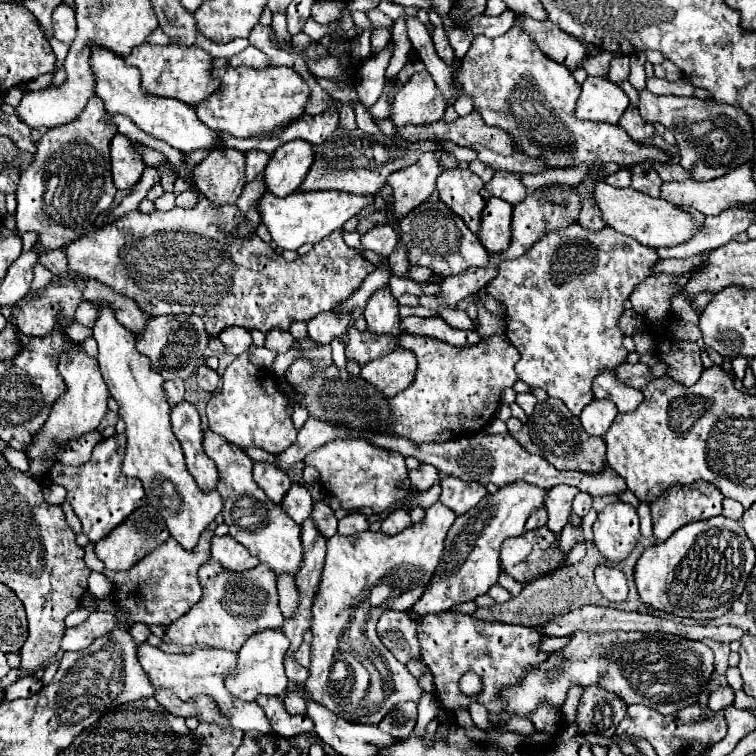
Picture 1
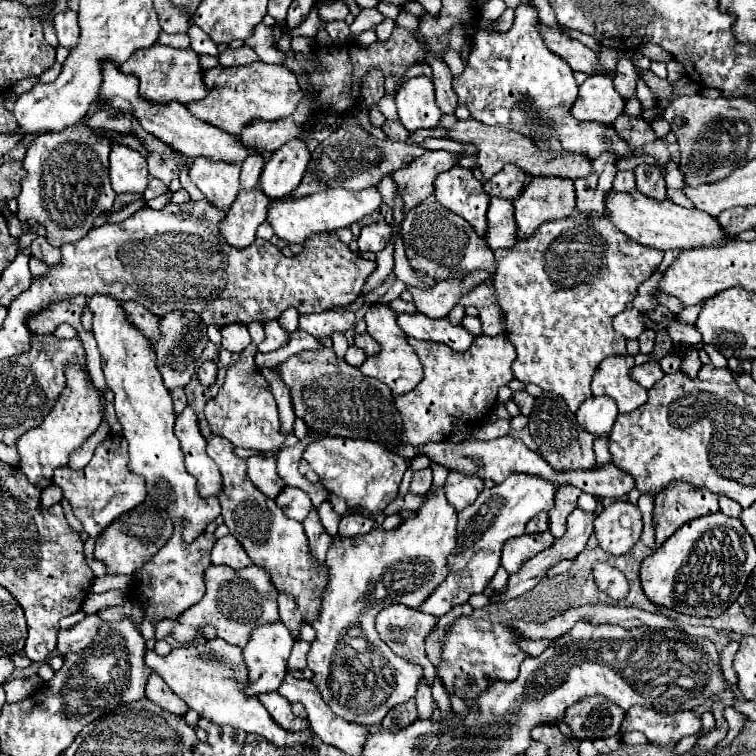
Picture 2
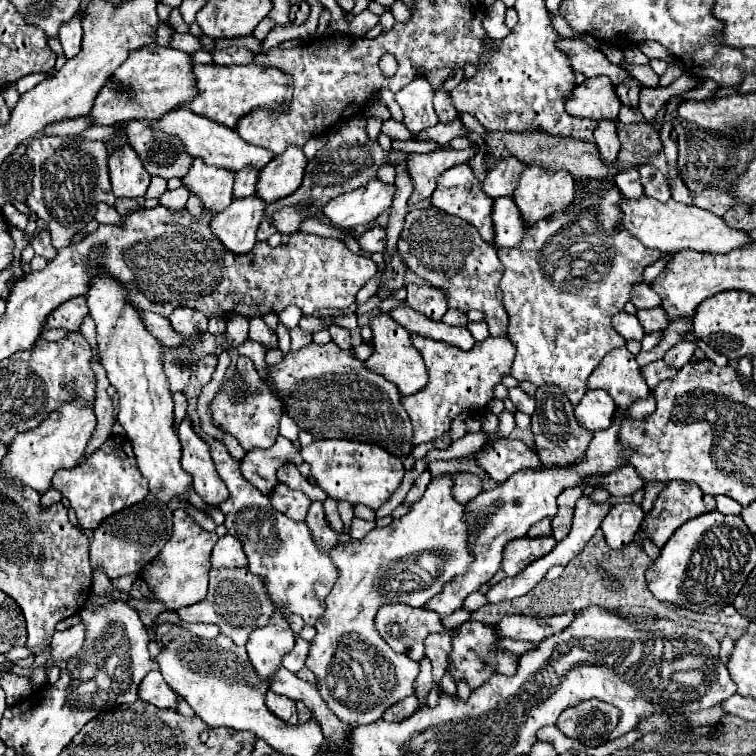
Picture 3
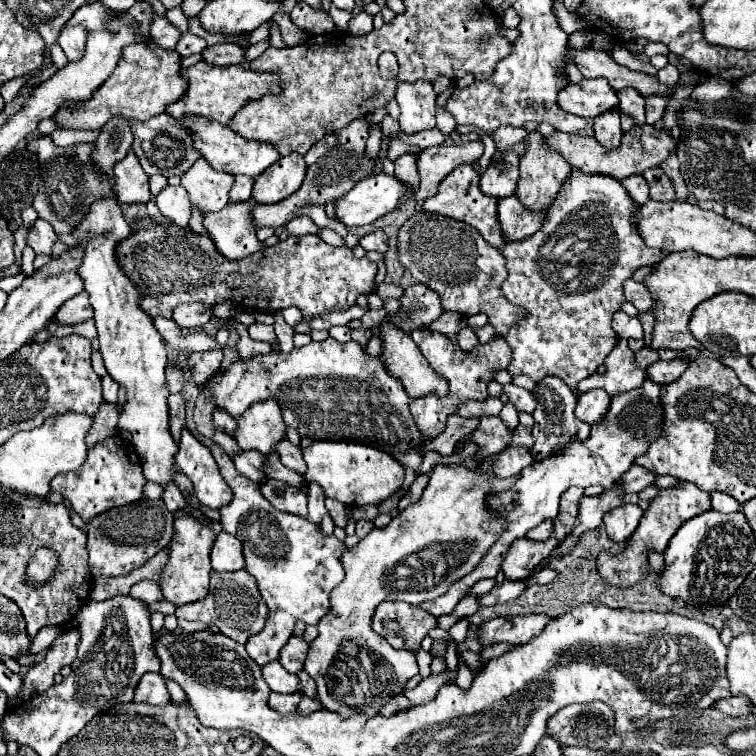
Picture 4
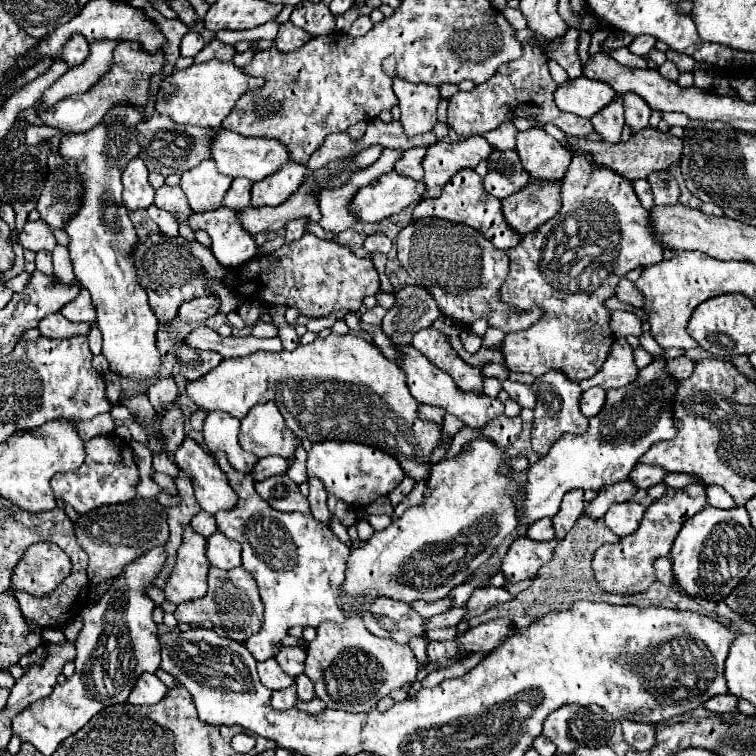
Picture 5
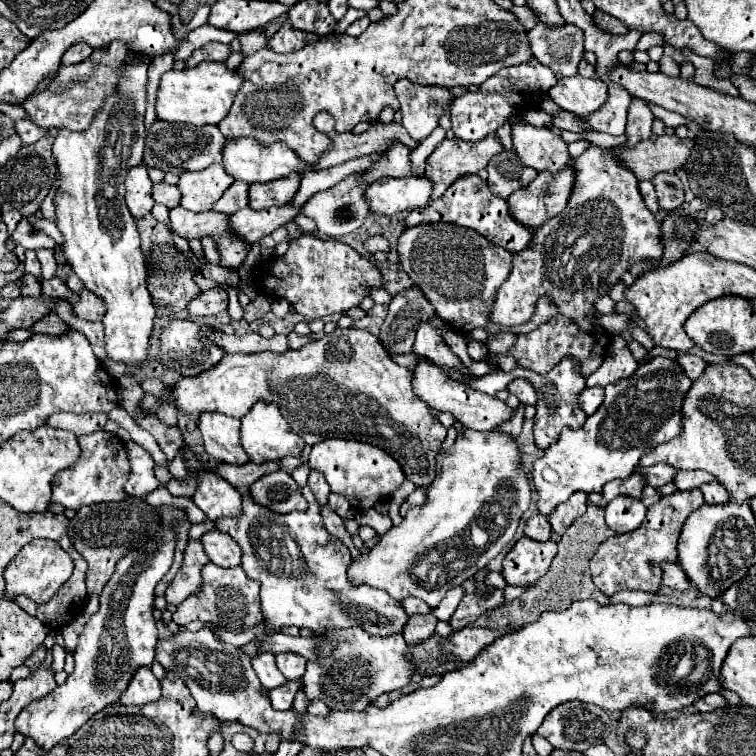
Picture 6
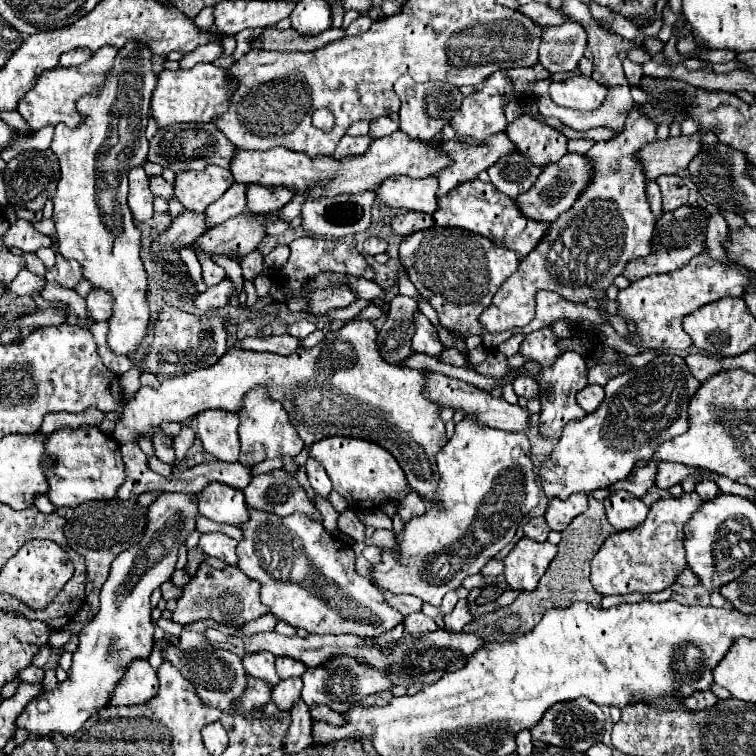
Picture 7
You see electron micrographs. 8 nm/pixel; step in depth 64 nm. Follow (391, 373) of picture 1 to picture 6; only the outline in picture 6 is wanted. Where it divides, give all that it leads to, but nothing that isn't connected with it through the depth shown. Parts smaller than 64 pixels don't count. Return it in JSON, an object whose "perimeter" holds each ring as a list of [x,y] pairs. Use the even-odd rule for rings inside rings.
{"perimeter":[[[420,360],[420,364],[414,368],[414,382],[412,384],[414,384],[416,396],[420,396],[420,400],[424,400],[430,408],[434,408],[438,412],[446,410],[446,412],[454,414],[466,428],[472,428],[472,430],[494,430],[514,416],[514,410],[506,402],[498,400],[496,396],[488,396],[484,392],[478,392],[462,382],[452,380],[444,370],[430,364],[428,360]]]}

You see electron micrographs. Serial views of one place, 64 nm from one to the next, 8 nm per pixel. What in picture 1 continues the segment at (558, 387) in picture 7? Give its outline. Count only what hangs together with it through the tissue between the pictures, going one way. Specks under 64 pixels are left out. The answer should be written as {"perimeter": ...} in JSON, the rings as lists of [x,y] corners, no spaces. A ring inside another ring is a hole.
{"perimeter":[[[548,398],[546,402],[536,404],[534,414],[528,418],[530,438],[536,446],[540,446],[544,460],[548,460],[558,470],[578,470],[596,474],[604,468],[606,458],[606,446],[604,440],[598,436],[588,436],[584,428],[580,426],[580,420],[568,412],[568,408],[562,404],[562,400]]]}

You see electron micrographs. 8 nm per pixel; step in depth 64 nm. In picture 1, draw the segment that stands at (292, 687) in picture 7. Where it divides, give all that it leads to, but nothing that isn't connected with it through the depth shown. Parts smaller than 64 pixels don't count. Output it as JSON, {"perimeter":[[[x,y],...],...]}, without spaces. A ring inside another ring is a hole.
{"perimeter":[[[258,696],[256,702],[264,708],[270,724],[272,724],[272,732],[284,738],[292,738],[304,732],[312,732],[312,722],[310,718],[304,716],[292,716],[286,712],[284,708],[284,700],[282,698],[270,698],[270,696]]]}

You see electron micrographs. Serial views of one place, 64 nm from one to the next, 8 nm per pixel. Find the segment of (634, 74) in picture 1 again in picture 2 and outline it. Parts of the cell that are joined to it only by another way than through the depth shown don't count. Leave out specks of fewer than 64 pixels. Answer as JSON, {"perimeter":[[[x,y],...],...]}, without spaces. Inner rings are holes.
{"perimeter":[[[638,78],[638,100],[642,102],[642,108],[654,108],[654,102],[656,102],[656,94]]]}

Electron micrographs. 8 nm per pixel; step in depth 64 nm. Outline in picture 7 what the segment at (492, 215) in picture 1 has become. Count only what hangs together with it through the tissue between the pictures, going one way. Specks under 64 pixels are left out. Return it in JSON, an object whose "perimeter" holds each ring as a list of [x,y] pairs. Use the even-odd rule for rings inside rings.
{"perimeter":[[[568,152],[560,158],[560,164],[548,164],[548,168],[544,168],[544,172],[538,176],[538,182],[526,194],[516,198],[516,204],[522,214],[532,220],[552,222],[556,216],[572,208],[572,204],[580,198],[580,192],[584,192],[584,186],[588,188],[588,180],[592,180],[592,166],[588,164],[588,156]]]}

